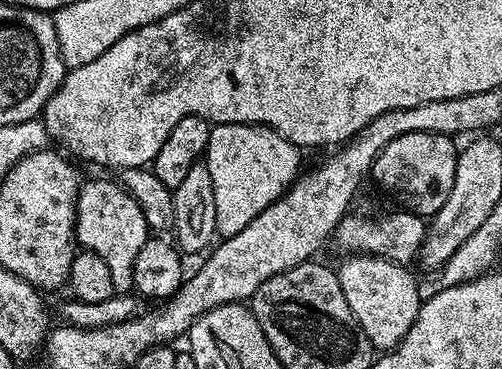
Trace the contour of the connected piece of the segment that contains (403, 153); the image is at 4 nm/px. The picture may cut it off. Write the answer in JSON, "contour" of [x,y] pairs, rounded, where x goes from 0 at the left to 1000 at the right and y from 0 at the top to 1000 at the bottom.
{"contour":[[[815,358],[807,369],[791,369],[739,442],[737,480],[763,515],[773,515],[795,545],[801,566],[823,580],[857,585],[871,577],[878,553],[894,542],[894,520],[902,520],[902,488],[910,466],[910,396],[888,363],[863,358]]]}

